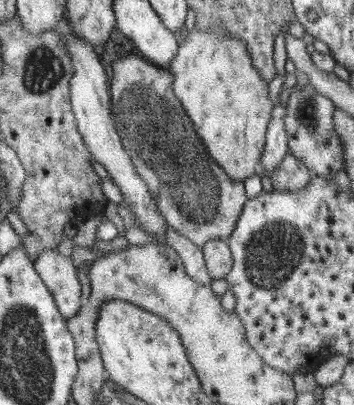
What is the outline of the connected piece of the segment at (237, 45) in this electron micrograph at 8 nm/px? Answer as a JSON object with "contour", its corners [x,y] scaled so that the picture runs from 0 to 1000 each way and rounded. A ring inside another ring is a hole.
{"contour":[[[627,64],[613,74],[534,74],[531,89],[506,104],[508,123],[475,163],[475,173],[489,178],[492,225],[545,296],[554,333],[568,338],[593,388],[658,444],[689,449],[695,437],[718,432],[718,412],[740,393],[757,341],[751,314],[771,299],[774,259],[757,235],[757,202],[718,165],[695,106],[684,106],[684,96],[664,94]]]}

